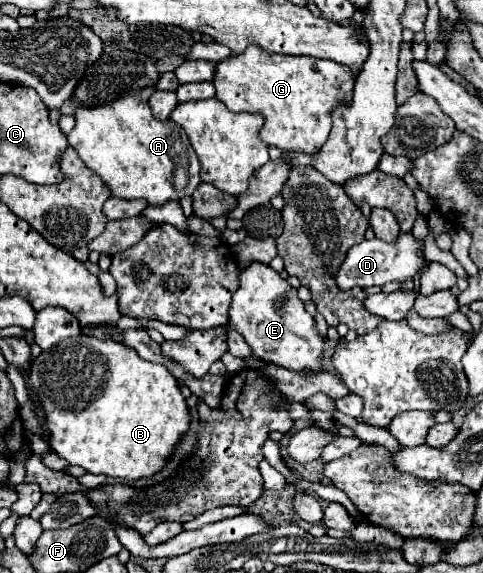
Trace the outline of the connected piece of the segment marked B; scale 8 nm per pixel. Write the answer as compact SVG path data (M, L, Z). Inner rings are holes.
M81 334L73 346L53 346L33 360L29 384L47 412L51 450L55 450L69 464L81 466L91 474L127 480L151 478L163 470L181 436L189 430L191 414L177 380L163 364L141 360L133 348L119 342L103 342Z

